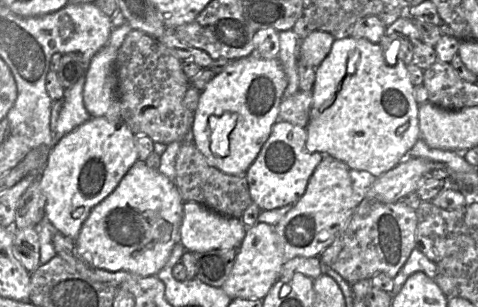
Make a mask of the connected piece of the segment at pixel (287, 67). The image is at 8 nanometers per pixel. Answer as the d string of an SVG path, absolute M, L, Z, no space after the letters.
M292 30L279 32L279 40L280 53L278 60L286 76L286 87L282 95L282 100L285 100L299 92L300 40Z

